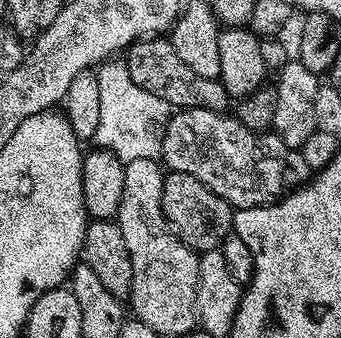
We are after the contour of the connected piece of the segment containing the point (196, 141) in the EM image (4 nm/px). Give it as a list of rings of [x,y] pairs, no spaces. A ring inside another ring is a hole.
[[[191,107],[170,114],[168,123],[161,136],[160,158],[169,171],[186,171],[207,185],[223,201],[227,201],[234,209],[265,207],[275,203],[286,193],[306,184],[311,178],[307,161],[303,161],[300,150],[288,147],[276,133],[262,133],[247,129],[232,114],[220,111],[208,111]]]

